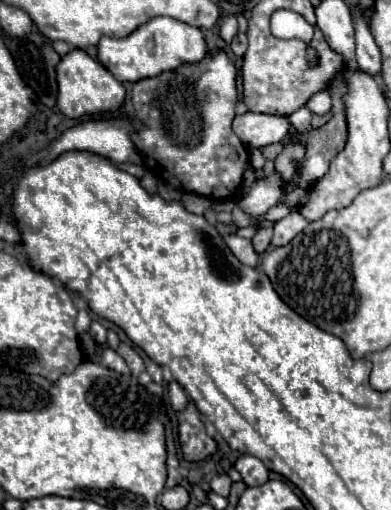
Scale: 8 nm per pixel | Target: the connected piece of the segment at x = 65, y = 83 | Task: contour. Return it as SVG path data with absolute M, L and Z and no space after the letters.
M82 49L68 51L60 65L56 67L56 81L58 81L58 109L68 117L82 117L86 113L98 113L98 111L114 111L124 101L124 85L100 65L94 57L90 57Z

